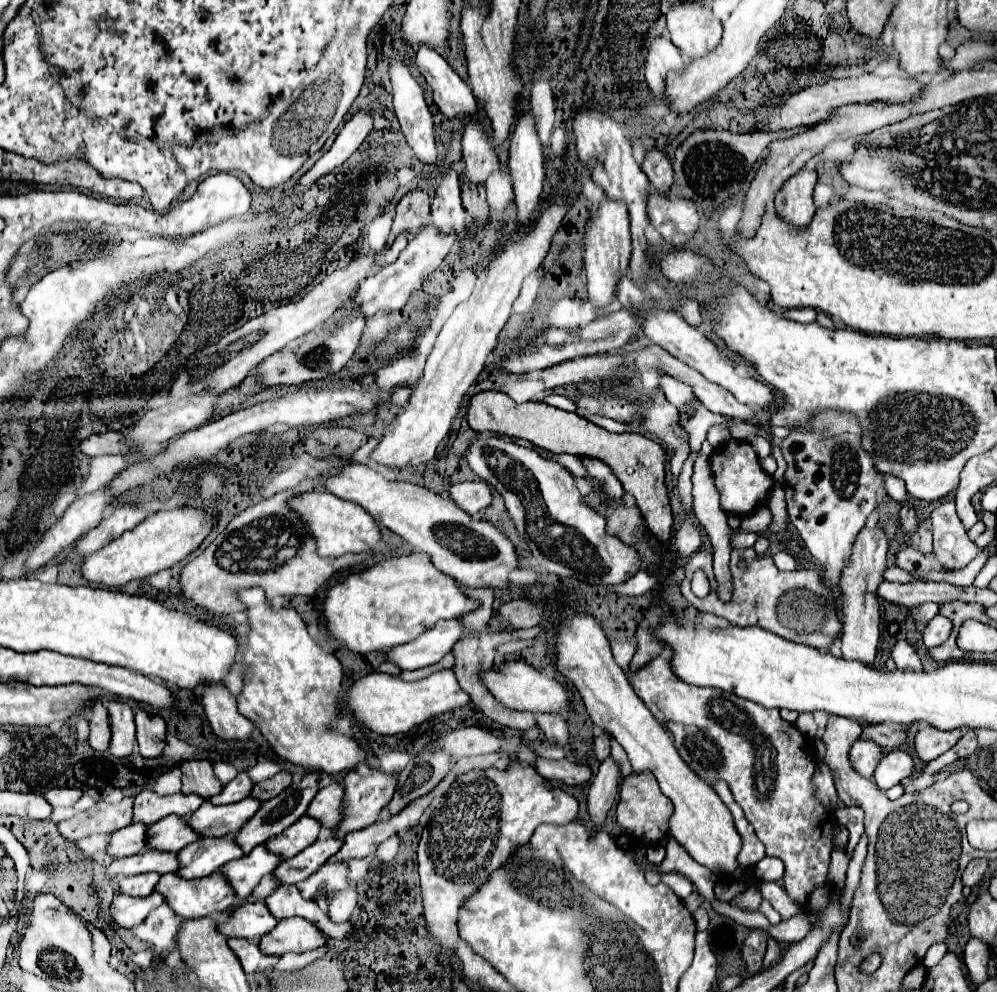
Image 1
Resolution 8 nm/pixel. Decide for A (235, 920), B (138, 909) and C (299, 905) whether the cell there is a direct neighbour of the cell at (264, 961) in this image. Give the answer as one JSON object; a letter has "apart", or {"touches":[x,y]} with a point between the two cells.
{"A":{"touches":[242,938]},"B":"apart","C":"apart"}

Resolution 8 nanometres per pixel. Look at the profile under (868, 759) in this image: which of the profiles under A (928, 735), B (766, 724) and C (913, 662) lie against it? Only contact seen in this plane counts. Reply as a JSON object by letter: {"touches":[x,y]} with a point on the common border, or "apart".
{"A":"apart","B":"apart","C":"apart"}

